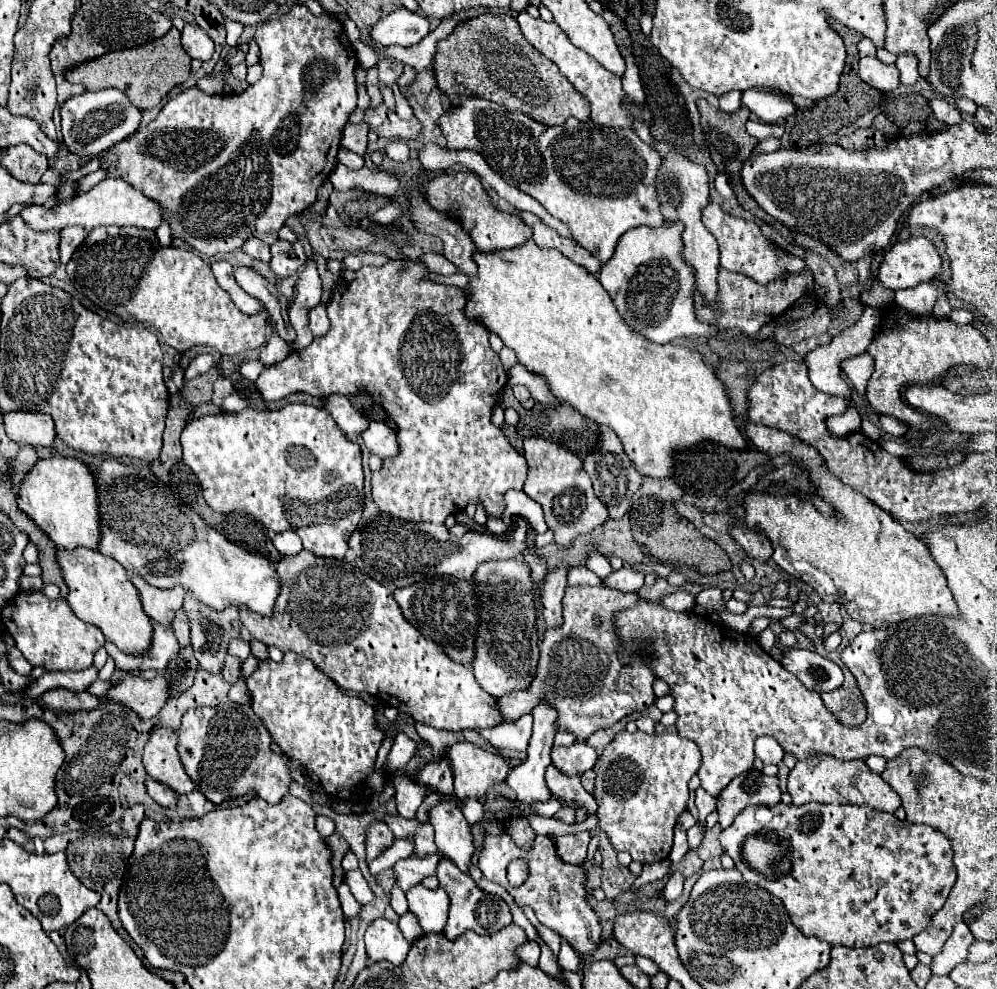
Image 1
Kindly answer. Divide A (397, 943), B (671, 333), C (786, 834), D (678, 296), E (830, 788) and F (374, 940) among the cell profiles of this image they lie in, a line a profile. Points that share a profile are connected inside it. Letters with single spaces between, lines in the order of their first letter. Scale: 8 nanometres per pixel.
A F
B D
C
E

